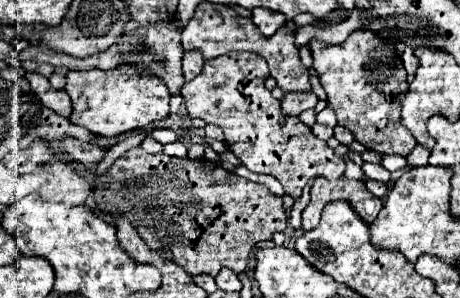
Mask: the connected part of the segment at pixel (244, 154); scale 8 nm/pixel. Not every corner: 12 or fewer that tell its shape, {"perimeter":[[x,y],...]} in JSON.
{"perimeter":[[254,52],[204,62],[182,88],[230,152],[298,198],[346,162],[266,94]]}

